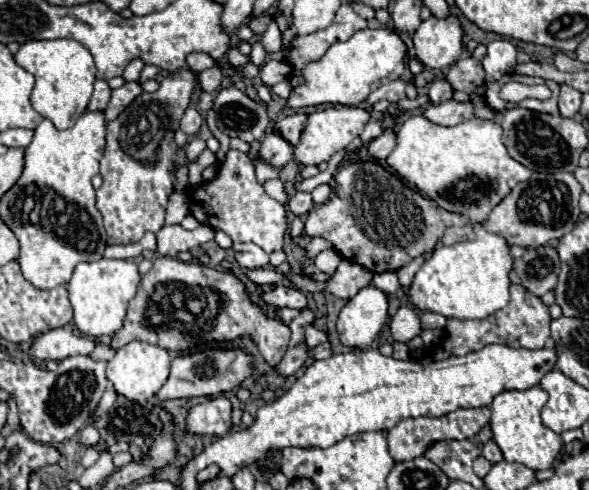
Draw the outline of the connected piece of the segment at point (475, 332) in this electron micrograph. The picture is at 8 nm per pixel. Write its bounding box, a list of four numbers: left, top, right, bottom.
[431,285,551,359]

